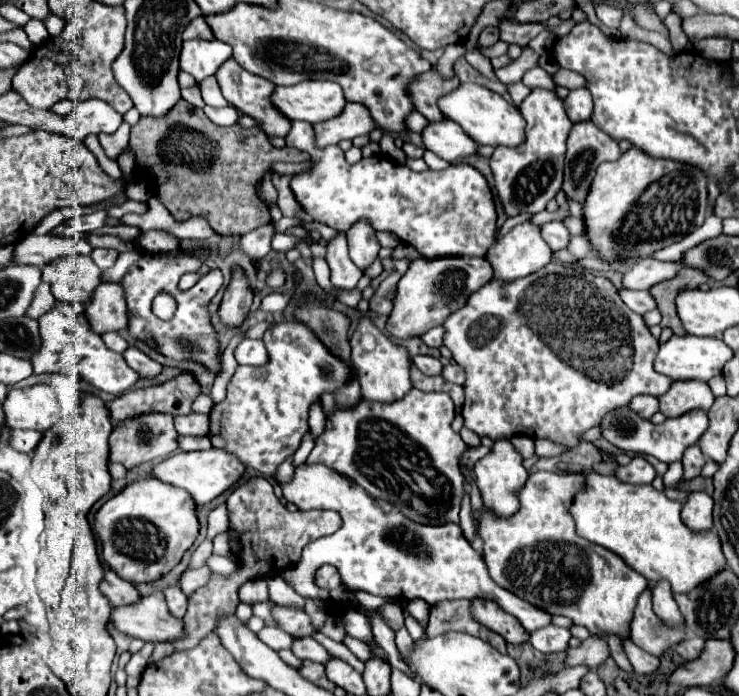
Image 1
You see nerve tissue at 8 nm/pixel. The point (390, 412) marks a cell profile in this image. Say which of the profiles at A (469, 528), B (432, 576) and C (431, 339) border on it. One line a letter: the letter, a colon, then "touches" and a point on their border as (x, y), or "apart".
A: touches (460, 505)
B: touches (345, 475)
C: apart

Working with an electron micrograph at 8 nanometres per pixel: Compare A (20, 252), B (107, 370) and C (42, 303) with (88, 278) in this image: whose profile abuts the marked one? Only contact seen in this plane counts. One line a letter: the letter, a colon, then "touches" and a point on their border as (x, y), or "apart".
A: touches (53, 259)
B: touches (68, 302)
C: touches (50, 289)

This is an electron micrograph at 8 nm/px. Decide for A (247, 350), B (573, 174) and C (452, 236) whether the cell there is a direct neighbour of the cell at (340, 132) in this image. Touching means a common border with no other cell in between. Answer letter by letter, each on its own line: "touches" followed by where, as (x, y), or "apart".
A: apart
B: apart
C: touches (316, 144)

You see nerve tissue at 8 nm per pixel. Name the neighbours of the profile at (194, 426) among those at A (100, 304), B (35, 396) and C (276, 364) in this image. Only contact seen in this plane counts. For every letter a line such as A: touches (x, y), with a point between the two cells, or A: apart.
A: apart
B: apart
C: touches (208, 425)

